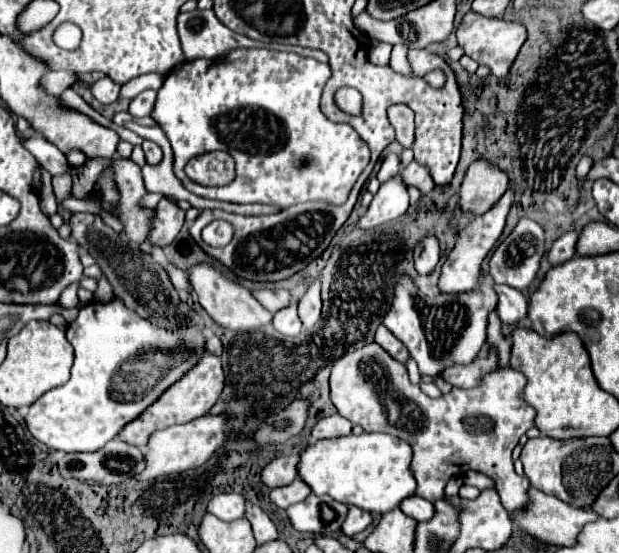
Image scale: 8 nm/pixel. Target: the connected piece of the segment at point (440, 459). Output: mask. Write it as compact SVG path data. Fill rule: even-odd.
M369 343L361 349L345 353L341 359L335 361L331 369L331 401L343 417L347 417L353 425L361 425L367 433L389 433L411 445L413 473L417 477L419 497L435 503L443 497L443 489L451 477L459 477L473 469L489 475L495 481L501 503L511 515L529 505L527 491L531 487L527 477L519 477L515 473L511 459L515 445L533 427L535 421L535 409L523 399L525 385L527 377L521 371L505 367L497 373L489 373L489 377L485 377L485 381L477 389L453 389L439 399L431 399L419 389L419 385L413 385L409 381L405 365L389 357L389 353L385 353L385 349L381 349L377 343Z

